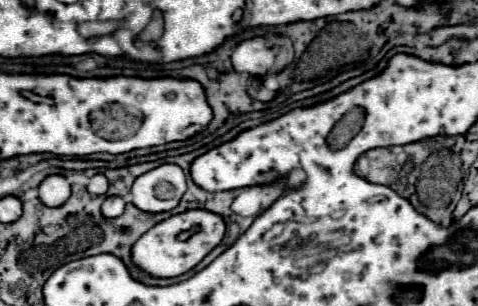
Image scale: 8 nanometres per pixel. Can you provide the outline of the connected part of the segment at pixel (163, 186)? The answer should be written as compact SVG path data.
M161 164L133 182L131 202L143 212L167 212L179 204L185 190L183 170L177 164Z

